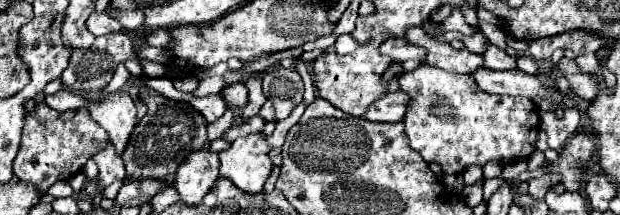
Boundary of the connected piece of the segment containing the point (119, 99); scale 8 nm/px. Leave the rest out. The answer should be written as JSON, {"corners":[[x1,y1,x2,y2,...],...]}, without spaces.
{"corners":[[114,93,98,103,92,103,90,111,92,111,90,113,92,119,96,119,96,123,100,123,106,129,116,153,122,155,124,147,128,145,128,139,138,123,136,105,130,99,130,95]]}

